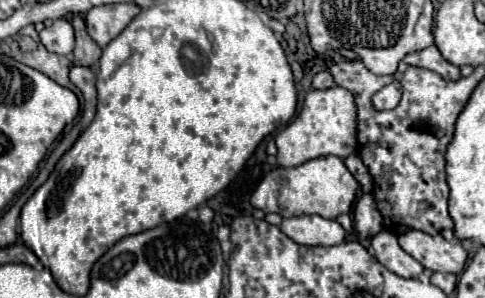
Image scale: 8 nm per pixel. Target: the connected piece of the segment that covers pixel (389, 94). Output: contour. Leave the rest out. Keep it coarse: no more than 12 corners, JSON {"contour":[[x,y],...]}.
{"contour":[[392,81],[372,97],[378,111],[394,109],[402,97],[400,83]]}

